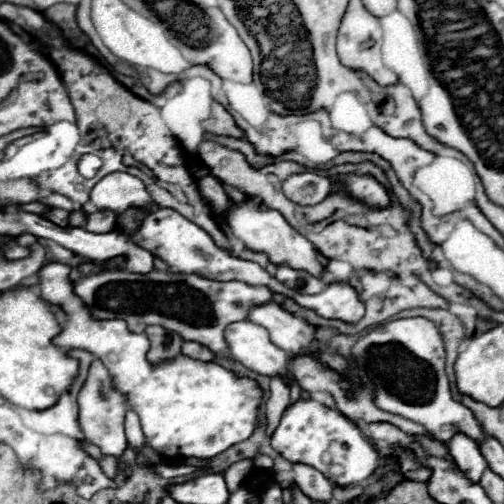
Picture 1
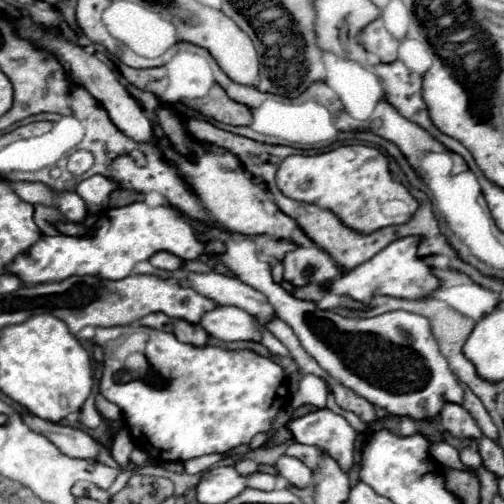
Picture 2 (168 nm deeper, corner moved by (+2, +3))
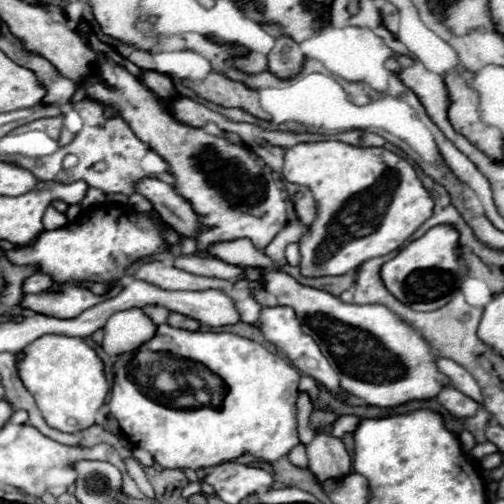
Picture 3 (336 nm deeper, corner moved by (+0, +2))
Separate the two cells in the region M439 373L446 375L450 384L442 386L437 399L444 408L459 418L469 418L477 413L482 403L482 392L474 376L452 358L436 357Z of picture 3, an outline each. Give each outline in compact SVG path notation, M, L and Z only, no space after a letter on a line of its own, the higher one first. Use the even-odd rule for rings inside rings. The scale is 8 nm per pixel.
M436 357L435 364L439 373L446 375L452 386L457 386L457 389L462 390L462 393L469 394L474 401L482 403L483 398L480 386L465 367L447 357Z
M452 384L442 386L437 399L450 414L463 419L474 416L480 407L477 401L470 398L469 394L462 393L462 390L457 389L457 386L452 386Z

